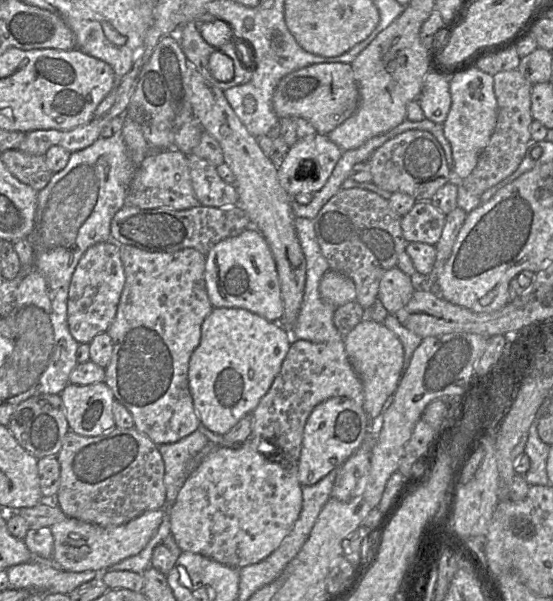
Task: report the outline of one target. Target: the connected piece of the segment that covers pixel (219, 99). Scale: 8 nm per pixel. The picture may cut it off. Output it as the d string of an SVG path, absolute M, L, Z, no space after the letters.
M191 65L190 90L194 116L200 121L204 131L218 141L224 162L235 176L238 193L236 206L248 214L252 227L262 234L270 247L276 263L284 307L279 324L290 333L301 309L306 283L306 260L294 226L296 217L291 207L292 198L279 182L278 168L263 153L257 138L249 133L235 114L223 90L210 83Z

